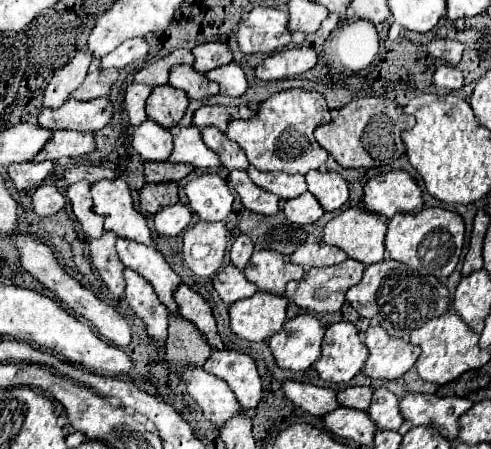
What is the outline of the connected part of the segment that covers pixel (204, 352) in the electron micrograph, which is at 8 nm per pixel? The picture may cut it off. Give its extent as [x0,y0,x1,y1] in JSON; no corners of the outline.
[166,314,212,368]

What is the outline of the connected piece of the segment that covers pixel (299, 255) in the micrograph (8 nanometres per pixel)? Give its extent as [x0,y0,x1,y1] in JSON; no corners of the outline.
[290,244,348,268]

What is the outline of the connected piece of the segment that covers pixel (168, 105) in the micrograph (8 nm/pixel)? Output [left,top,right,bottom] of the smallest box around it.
[148,84,190,128]

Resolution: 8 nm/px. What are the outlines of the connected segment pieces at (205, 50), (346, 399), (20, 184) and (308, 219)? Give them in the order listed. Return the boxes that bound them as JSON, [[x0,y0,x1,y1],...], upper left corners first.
[[192,42,232,72],[338,386,372,410],[6,162,54,190],[284,192,324,226]]

